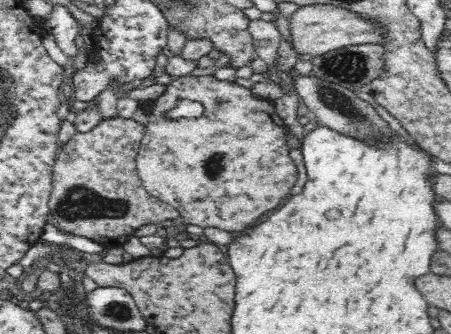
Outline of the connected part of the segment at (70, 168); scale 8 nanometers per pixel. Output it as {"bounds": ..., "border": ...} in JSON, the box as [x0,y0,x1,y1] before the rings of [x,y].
{"bounds":[48,118,180,247],"border":[[[131,118],[101,119],[89,132],[77,132],[56,156],[48,206],[57,226],[104,247],[122,247],[143,225],[174,220],[180,213],[147,193],[136,169],[140,140],[146,126]]]}

